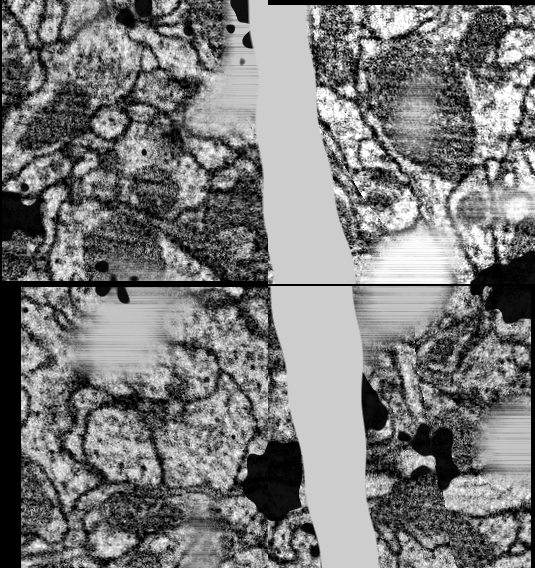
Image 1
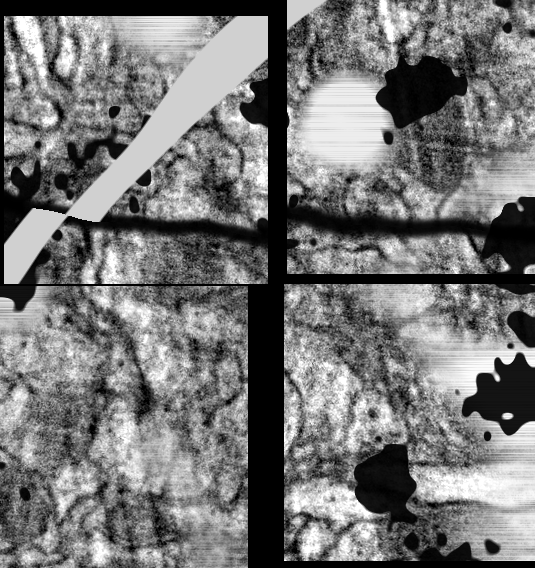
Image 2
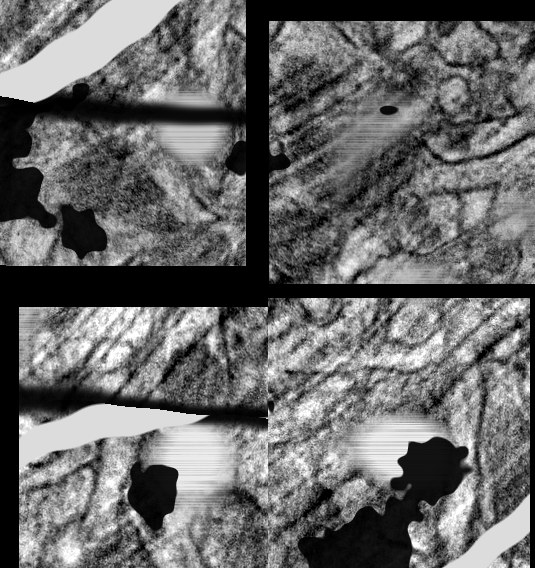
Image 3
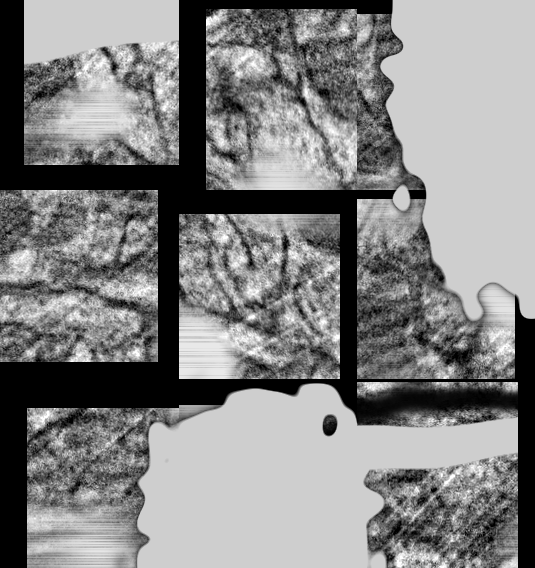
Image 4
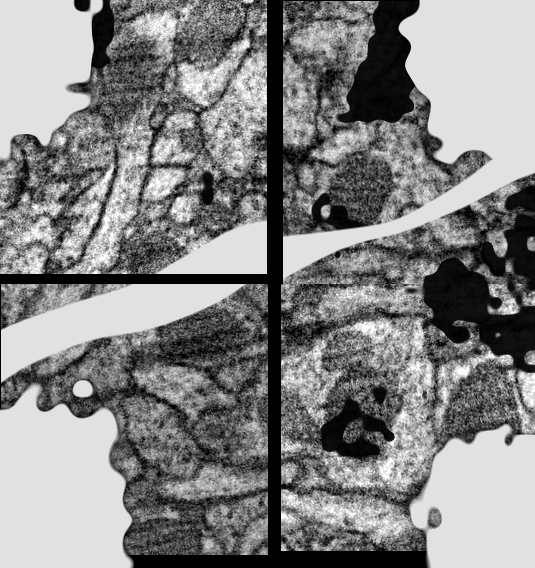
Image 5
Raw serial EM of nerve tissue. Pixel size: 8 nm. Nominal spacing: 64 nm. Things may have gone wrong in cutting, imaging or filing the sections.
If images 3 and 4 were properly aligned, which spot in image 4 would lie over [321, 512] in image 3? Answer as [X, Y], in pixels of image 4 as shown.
[505, 539]

